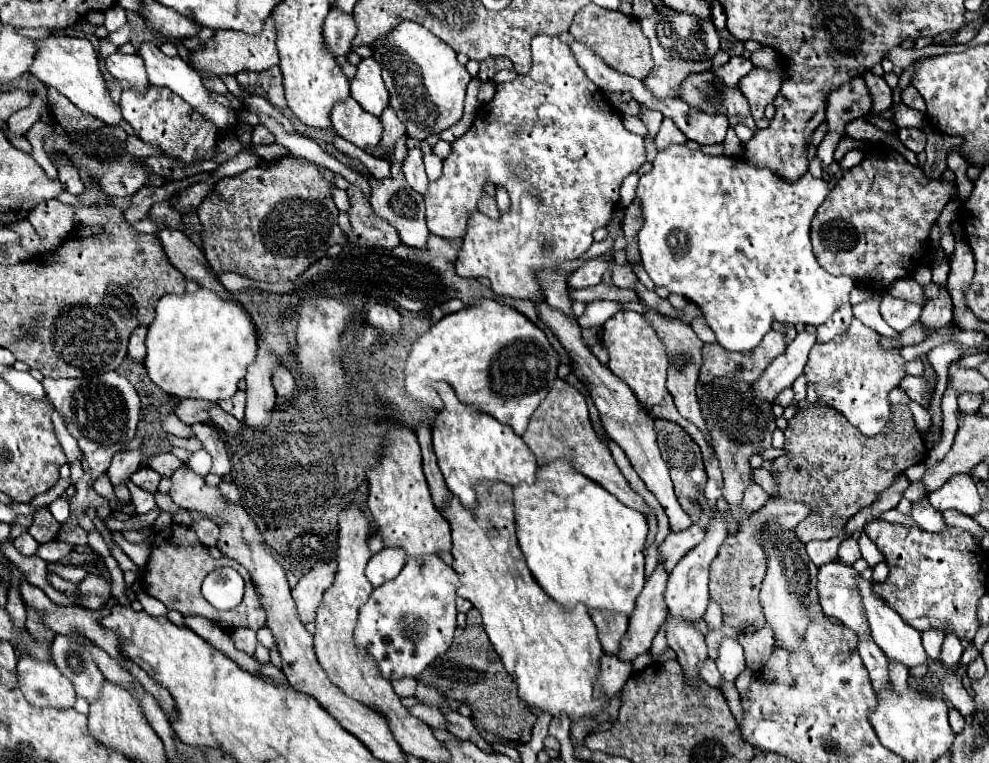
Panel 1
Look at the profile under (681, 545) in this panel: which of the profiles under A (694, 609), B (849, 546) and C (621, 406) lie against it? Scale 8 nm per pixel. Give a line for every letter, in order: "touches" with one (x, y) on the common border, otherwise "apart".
A: touches (690, 550)
B: apart
C: touches (681, 531)

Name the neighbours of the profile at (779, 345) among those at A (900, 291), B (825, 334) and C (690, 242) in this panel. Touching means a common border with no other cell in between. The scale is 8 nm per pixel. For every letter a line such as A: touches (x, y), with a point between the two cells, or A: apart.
A: apart
B: apart
C: touches (743, 351)

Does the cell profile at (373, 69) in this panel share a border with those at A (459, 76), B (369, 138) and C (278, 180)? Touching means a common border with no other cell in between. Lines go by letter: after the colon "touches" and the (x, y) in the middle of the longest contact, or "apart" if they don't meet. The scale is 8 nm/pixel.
A: touches (382, 79)
B: touches (363, 107)
C: apart

